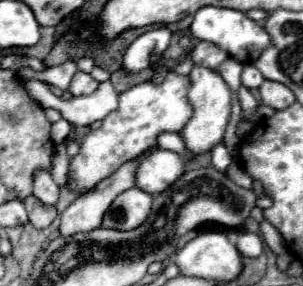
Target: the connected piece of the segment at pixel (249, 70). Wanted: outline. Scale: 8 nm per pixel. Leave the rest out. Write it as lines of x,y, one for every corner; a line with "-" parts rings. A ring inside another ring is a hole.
246,65
244,67
244,71
242,71
242,85
244,87
256,89
256,87
262,85
262,81
264,81
264,77
260,75
260,71
256,67
252,67
252,65

